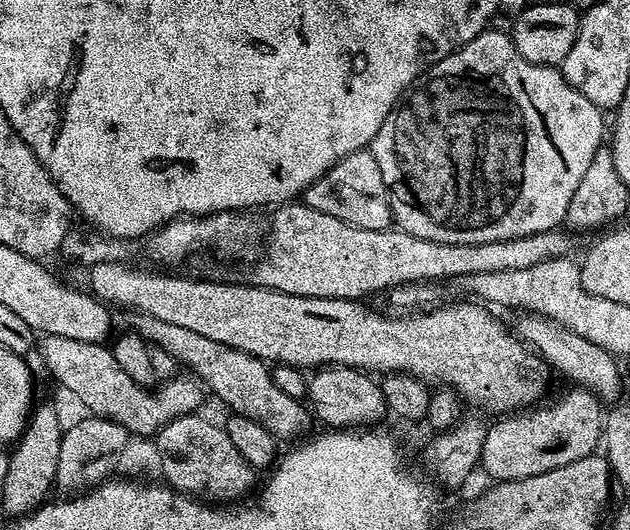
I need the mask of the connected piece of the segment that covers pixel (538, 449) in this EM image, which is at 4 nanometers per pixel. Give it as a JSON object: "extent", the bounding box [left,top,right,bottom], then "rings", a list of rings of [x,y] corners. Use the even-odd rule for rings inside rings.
{"extent":[479,388,605,482],"rings":[[[568,388],[549,405],[541,403],[519,413],[501,416],[489,424],[479,468],[485,469],[493,482],[521,481],[534,475],[546,475],[546,471],[591,457],[601,448],[605,406],[589,389]]]}

